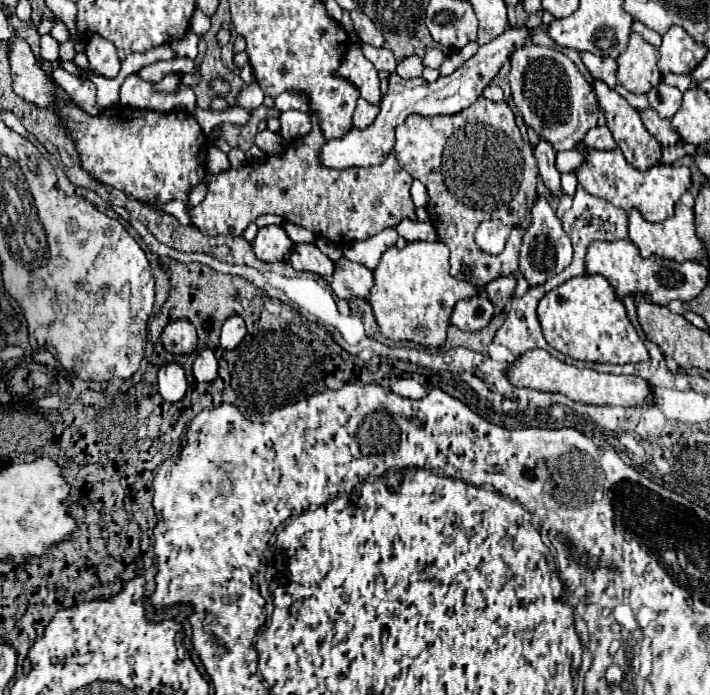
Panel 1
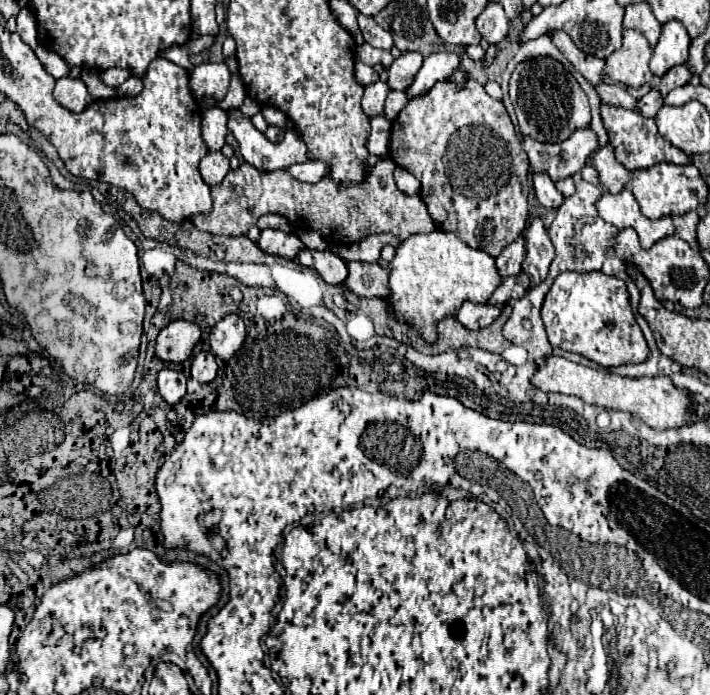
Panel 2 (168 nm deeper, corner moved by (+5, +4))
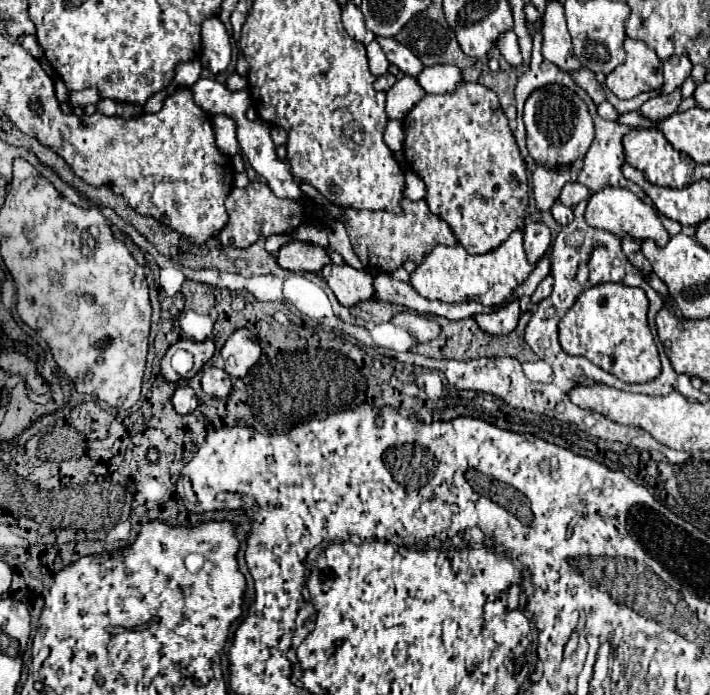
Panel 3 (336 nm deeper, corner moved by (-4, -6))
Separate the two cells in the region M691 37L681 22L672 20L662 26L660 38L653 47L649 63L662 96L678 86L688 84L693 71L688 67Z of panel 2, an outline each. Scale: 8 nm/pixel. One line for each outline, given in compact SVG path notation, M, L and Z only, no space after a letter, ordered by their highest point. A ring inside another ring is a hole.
M672 20L662 26L660 38L653 47L653 56L649 63L650 71L656 79L664 76L670 68L687 63L691 37L681 22Z
M687 63L678 64L678 66L670 68L664 76L657 79L662 96L666 96L666 94L668 94L670 90L673 90L673 88L688 84L692 75L693 71L690 70Z

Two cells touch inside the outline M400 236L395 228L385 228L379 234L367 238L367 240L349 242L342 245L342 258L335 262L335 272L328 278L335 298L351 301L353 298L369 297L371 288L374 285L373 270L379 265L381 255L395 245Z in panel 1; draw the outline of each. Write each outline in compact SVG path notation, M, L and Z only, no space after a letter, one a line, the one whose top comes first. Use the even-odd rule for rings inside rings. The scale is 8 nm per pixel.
M385 228L379 234L367 238L367 240L349 242L342 245L342 256L347 260L363 264L372 271L379 265L381 255L395 245L400 236L395 228Z
M342 256L335 262L335 272L328 278L335 298L351 301L353 298L369 297L374 285L374 275L370 268L356 264Z

